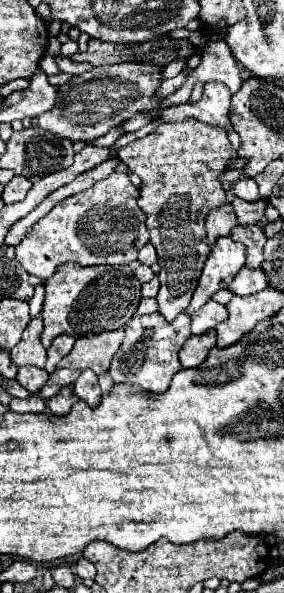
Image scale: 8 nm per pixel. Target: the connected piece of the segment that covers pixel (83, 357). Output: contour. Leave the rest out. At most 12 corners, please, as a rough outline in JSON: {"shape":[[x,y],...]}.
{"shape":[[124,331],[78,339],[40,389],[44,399],[84,369],[106,373]]}

